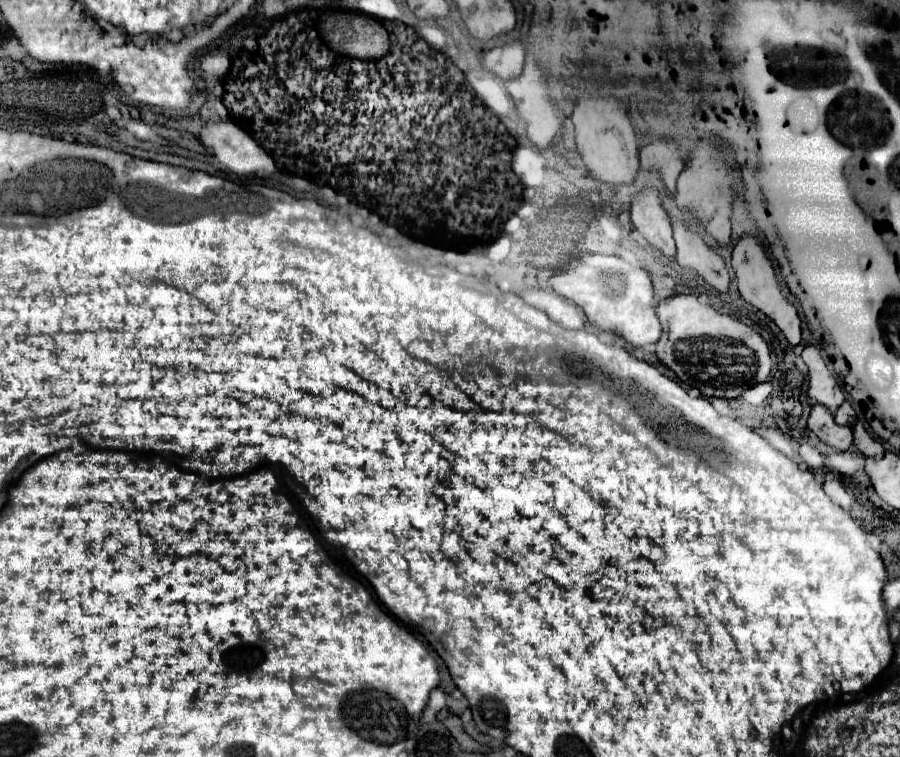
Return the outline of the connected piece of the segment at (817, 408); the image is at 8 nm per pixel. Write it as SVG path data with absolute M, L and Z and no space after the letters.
M813 405L807 425L823 443L827 443L839 451L849 451L853 445L851 429L837 425L833 421L833 413L825 411L825 407L821 407L821 405Z

